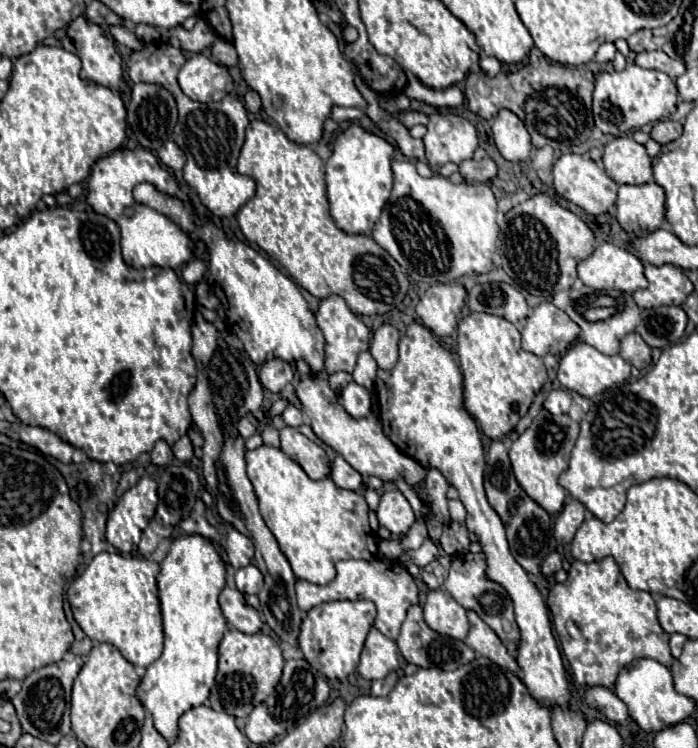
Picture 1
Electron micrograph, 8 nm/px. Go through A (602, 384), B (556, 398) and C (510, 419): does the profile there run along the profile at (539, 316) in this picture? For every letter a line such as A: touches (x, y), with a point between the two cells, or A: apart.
A: touches (567, 349)
B: apart
C: touches (526, 350)

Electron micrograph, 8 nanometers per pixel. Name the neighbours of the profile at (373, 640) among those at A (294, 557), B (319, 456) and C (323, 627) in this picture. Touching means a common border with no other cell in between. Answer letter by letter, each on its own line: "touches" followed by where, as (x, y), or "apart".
A: apart
B: apart
C: touches (361, 650)

